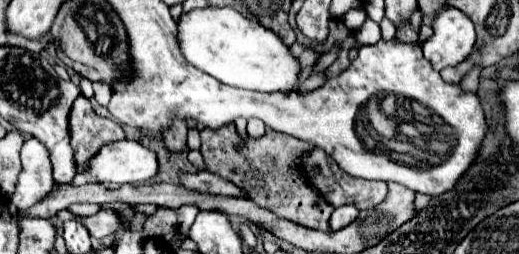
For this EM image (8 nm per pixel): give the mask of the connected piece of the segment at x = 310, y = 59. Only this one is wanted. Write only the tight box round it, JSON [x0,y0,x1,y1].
[292,43,318,69]

